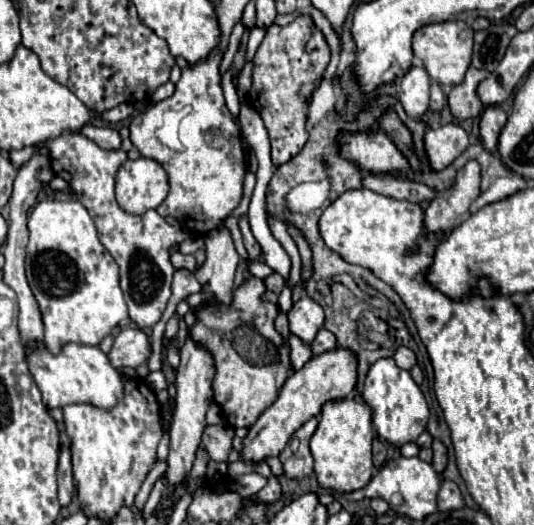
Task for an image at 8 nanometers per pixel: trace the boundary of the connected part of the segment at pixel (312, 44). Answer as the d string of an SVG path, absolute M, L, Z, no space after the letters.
M297 17L293 23L279 27L271 25L253 57L253 87L249 91L249 103L265 117L265 129L271 139L271 159L279 167L295 157L309 133L307 133L307 99L317 91L323 73L329 65L329 47L323 33L315 27L311 17Z

